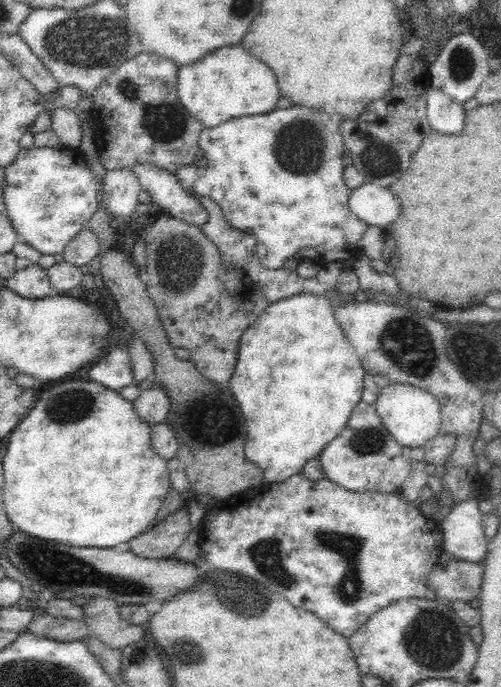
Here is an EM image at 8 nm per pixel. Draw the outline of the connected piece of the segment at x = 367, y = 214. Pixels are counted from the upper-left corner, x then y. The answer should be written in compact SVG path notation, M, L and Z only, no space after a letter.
M364 181L364 184L351 189L348 209L360 221L382 228L397 217L400 202L388 187Z

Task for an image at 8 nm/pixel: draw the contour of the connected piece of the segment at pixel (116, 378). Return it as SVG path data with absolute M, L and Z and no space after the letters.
M119 344L102 355L87 371L88 378L110 390L119 391L133 384L134 377L129 354Z

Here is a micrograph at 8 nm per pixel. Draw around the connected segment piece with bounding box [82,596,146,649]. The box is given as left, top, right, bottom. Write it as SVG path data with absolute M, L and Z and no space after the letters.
M92 596L87 597L82 606L83 622L87 624L89 634L115 649L124 648L146 637L142 627L121 618L118 606L114 599Z

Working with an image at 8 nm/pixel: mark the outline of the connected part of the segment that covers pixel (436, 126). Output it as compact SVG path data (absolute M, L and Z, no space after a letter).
M428 86L424 93L426 93L426 113L430 127L438 133L460 134L464 128L463 106L432 86Z

